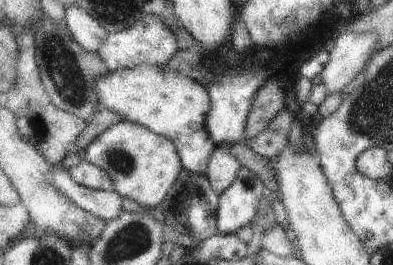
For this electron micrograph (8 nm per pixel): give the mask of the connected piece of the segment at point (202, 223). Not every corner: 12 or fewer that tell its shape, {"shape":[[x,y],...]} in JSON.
{"shape":[[183,168],[159,208],[196,242],[218,233],[218,195]]}

